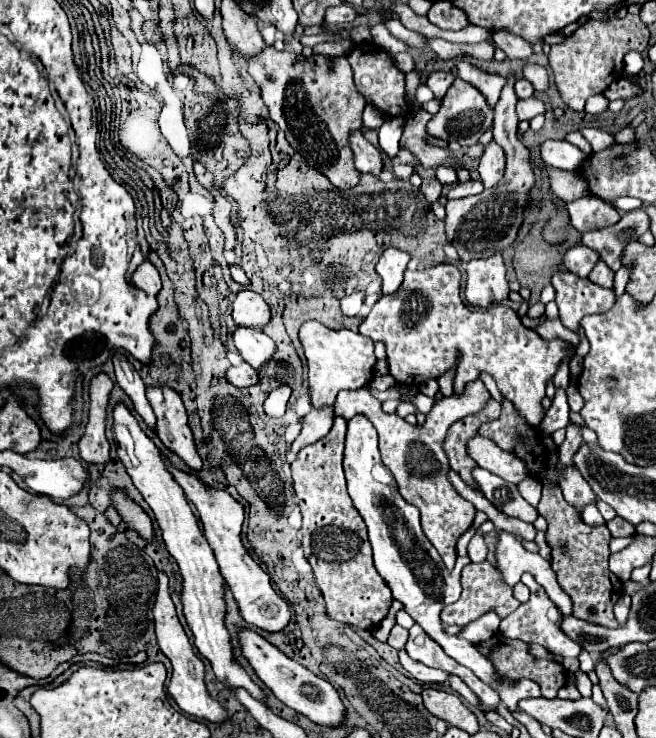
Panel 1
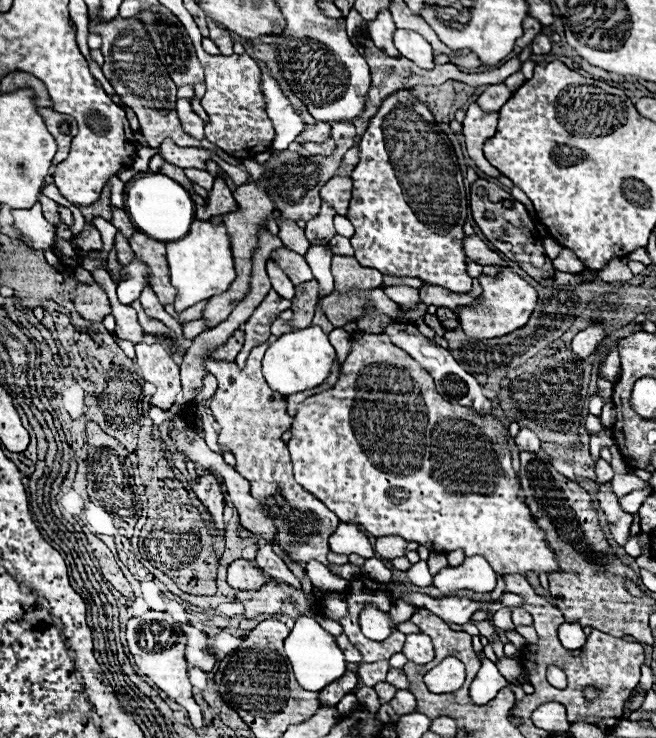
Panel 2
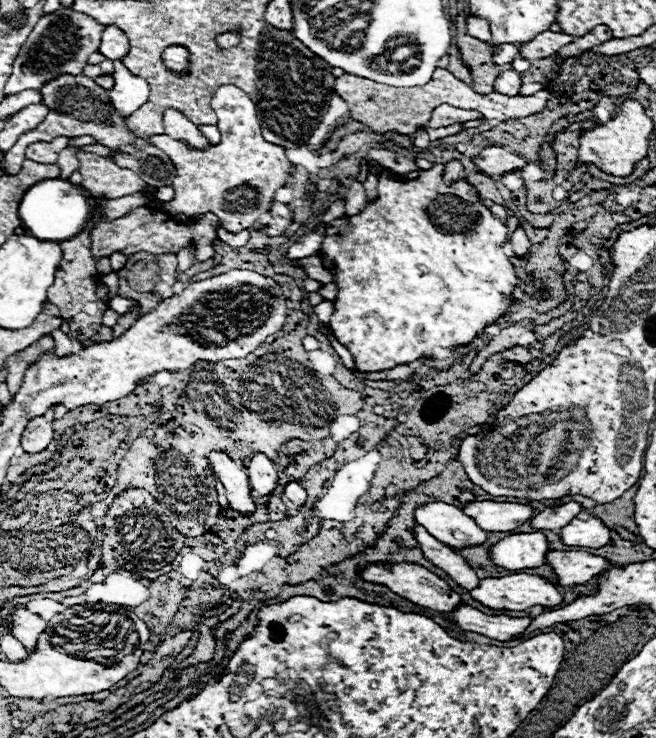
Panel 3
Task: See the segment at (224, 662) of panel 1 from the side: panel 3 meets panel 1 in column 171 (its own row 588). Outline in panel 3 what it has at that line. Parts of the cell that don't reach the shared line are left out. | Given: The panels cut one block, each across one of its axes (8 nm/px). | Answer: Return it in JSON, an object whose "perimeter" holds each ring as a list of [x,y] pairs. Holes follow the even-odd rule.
{"perimeter":[[[508,574],[502,578],[482,578],[470,596],[486,608],[492,610],[526,610],[530,606],[558,606],[562,604],[562,594],[556,590],[556,584],[530,574]]]}

